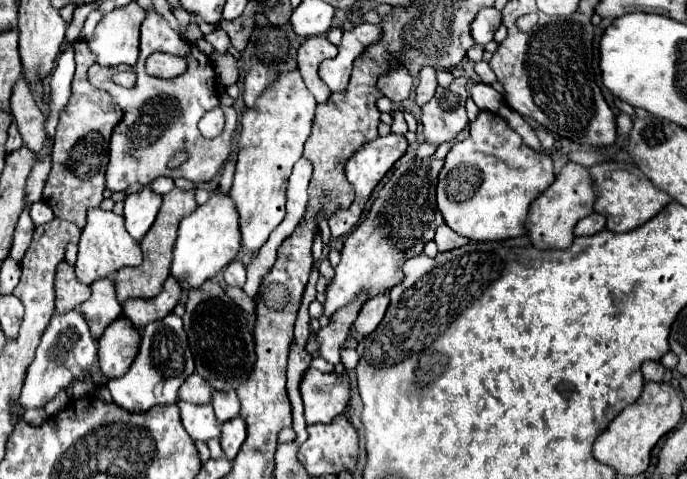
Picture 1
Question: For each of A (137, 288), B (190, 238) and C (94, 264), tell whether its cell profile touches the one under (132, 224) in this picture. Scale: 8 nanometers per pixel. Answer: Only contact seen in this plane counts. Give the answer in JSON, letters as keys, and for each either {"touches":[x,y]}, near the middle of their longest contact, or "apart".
{"A":{"touches":[154,219]},"B":"apart","C":{"touches":[128,232]}}

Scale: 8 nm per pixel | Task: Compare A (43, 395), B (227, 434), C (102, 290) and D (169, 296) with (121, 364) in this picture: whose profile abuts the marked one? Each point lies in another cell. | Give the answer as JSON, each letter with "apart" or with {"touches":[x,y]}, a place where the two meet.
{"A":{"touches":[97,351]},"B":"apart","C":{"touches":[107,326]},"D":{"touches":[130,322]}}

